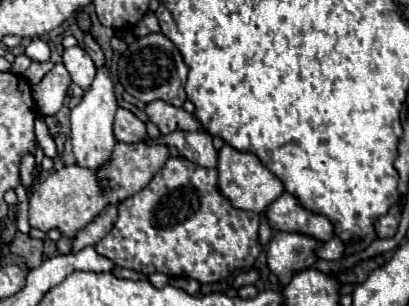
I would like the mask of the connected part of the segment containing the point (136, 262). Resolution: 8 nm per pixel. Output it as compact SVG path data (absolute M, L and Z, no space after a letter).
M171 156L139 194L119 204L117 220L111 232L101 242L97 242L95 250L121 268L129 268L141 274L161 272L167 276L193 278L201 284L207 284L223 280L226 274L235 270L253 268L261 252L257 230L259 230L259 214L237 210L229 204L227 198L219 194L215 168L203 168L189 162L187 158Z

